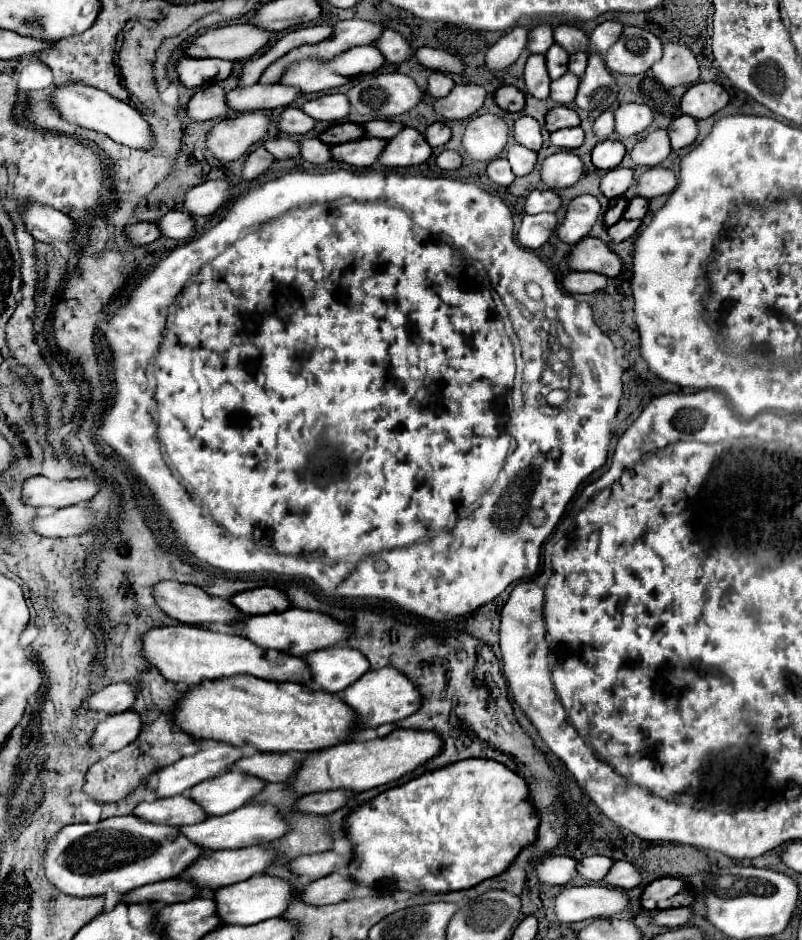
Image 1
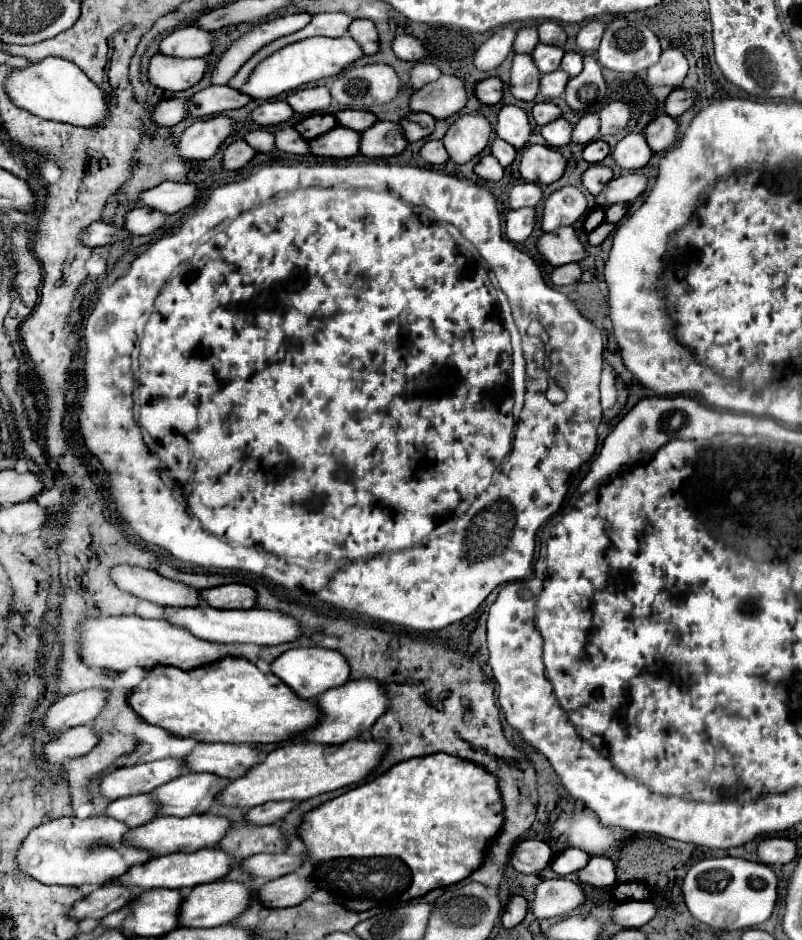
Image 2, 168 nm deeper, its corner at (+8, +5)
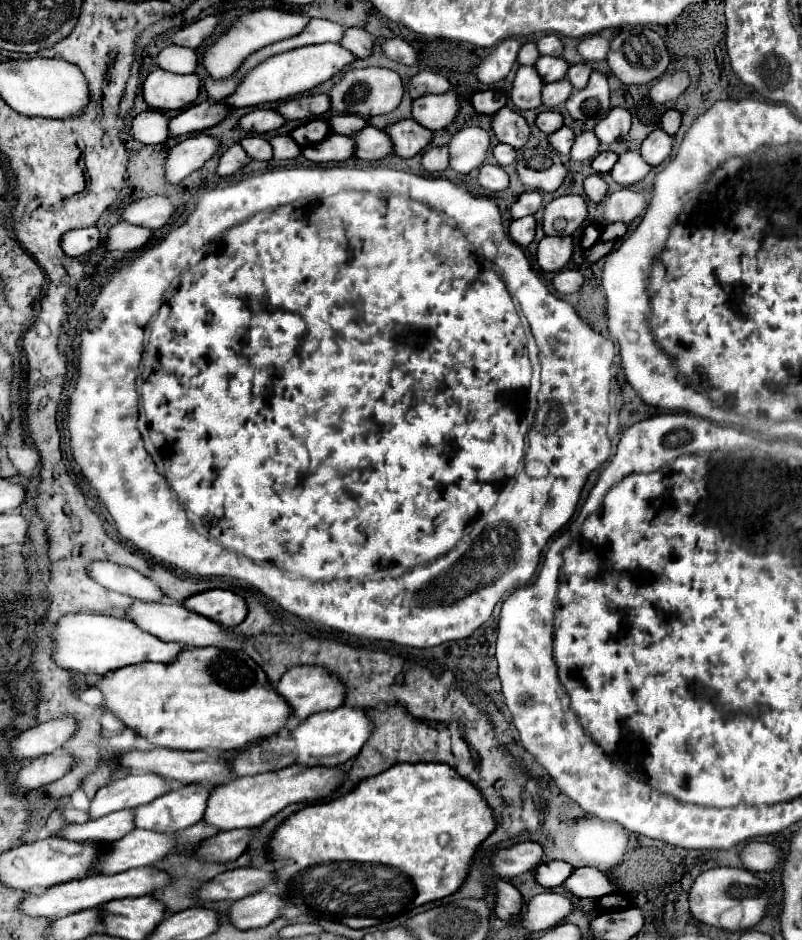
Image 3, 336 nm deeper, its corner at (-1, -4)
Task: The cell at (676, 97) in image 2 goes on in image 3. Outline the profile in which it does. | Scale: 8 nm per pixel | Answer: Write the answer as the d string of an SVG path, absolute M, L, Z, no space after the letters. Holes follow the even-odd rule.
M670 109L670 111L666 111L662 117L660 117L660 125L658 125L664 133L668 133L668 135L674 135L676 131L678 131L678 127L680 127L680 113L676 111L676 109Z

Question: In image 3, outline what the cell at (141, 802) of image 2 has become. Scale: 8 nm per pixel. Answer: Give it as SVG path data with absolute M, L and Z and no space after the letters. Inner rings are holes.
M122 809L110 815L104 815L94 821L86 821L80 825L66 825L56 833L56 837L72 839L72 841L92 841L92 843L112 843L122 839L128 831L132 831L132 811Z

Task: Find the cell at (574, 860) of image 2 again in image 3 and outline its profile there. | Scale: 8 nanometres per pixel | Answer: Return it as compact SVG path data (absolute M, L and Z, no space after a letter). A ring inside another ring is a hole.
M548 861L548 863L542 863L540 867L534 869L534 879L542 887L558 887L564 883L564 879L568 879L570 873L572 873L572 867L568 863Z

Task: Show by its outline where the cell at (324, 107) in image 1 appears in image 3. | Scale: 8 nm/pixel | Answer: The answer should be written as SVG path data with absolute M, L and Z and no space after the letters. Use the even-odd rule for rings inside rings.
M300 95L282 103L276 103L274 111L278 111L284 119L312 119L320 117L330 109L328 95Z

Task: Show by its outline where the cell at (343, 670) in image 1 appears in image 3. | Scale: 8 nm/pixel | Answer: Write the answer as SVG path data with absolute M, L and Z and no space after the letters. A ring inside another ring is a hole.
M302 665L286 671L276 693L290 705L292 715L306 719L318 711L332 711L344 703L344 687L330 671L316 665Z

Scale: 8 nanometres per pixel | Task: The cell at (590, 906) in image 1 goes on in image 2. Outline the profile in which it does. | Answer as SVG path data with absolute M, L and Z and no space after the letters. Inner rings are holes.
M553 878L543 880L535 890L533 914L541 918L563 918L579 908L587 900L587 894L579 882Z

